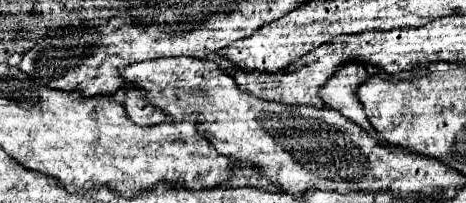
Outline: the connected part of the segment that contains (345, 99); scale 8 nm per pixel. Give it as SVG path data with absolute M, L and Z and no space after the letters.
M345 64L341 66L341 70L337 70L337 74L333 74L333 78L329 78L325 90L321 90L321 98L325 98L325 104L329 108L339 110L347 120L359 124L369 136L373 136L381 144L383 140L377 134L377 130L373 130L373 126L369 124L361 100L357 96L357 88L369 76L375 76L379 72L381 70L365 64Z

